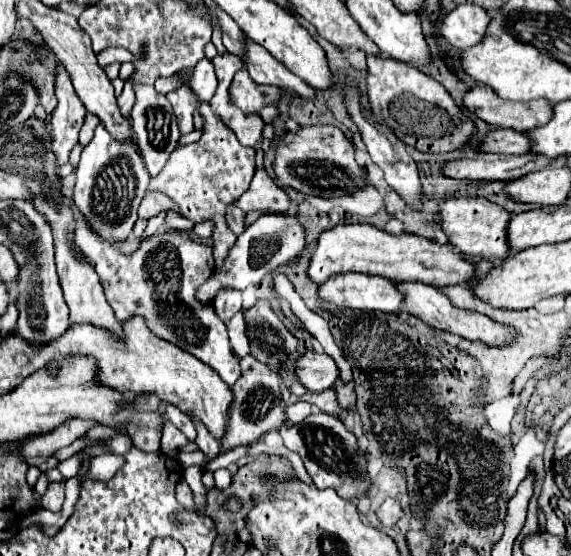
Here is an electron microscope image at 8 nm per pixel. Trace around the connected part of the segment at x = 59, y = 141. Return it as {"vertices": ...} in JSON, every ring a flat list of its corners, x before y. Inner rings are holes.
{"vertices":[[59,64,57,68,57,82,55,82,55,96,59,100,53,116,51,116,51,138,53,138,53,152,57,156,57,166,63,166,69,160,69,152,79,138,79,128,83,126,85,106,79,102,79,96,73,90,69,74]]}

